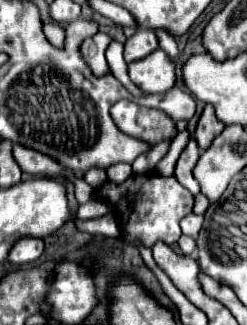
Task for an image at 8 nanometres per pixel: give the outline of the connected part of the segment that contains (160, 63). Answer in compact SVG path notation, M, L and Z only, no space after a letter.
M162 49L140 59L140 63L130 63L128 75L144 93L166 93L178 79L174 61Z

